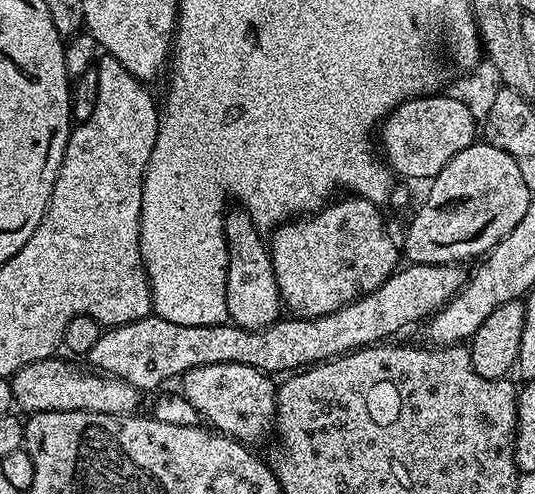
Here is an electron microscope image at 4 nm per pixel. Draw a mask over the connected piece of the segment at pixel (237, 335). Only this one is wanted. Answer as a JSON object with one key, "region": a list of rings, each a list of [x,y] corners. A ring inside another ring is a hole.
{"region":[[[409,264],[406,267],[398,269],[384,284],[377,286],[377,290],[367,292],[353,303],[346,304],[341,310],[333,310],[333,314],[318,316],[312,320],[280,318],[268,328],[256,332],[250,332],[248,328],[239,328],[230,322],[213,326],[177,326],[177,322],[169,322],[154,314],[141,318],[137,322],[117,324],[104,331],[97,346],[93,346],[93,350],[87,352],[85,360],[92,369],[129,382],[134,388],[140,390],[159,388],[174,376],[175,379],[182,377],[183,373],[188,372],[190,368],[221,362],[248,364],[259,372],[268,374],[276,374],[275,372],[289,374],[294,370],[302,370],[310,365],[346,355],[356,348],[373,346],[392,337],[389,335],[403,329],[407,324],[428,319],[455,297],[467,281],[466,271],[463,272],[464,269],[460,265]]]}

